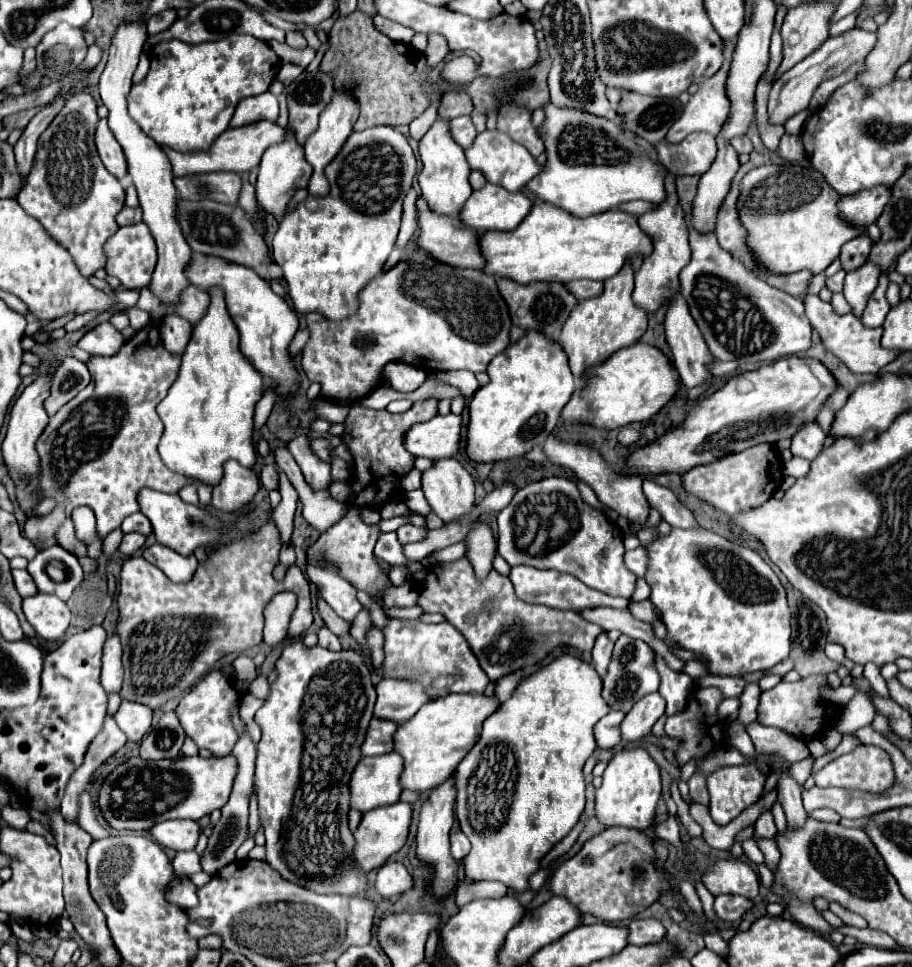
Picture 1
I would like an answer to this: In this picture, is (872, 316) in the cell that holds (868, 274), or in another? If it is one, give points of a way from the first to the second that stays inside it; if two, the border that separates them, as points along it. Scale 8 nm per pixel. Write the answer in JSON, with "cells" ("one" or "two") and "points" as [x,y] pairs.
{"cells":"two","points":[[860,318],[864,308],[867,306],[867,301],[878,287],[880,276],[883,273]]}

